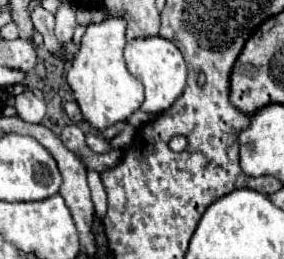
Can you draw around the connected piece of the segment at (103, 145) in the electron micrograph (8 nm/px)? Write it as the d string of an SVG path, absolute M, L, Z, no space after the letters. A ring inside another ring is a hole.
M88 134L86 142L88 142L88 147L98 154L108 152L112 149L111 147L109 148L109 144L104 138L96 136L96 134Z

